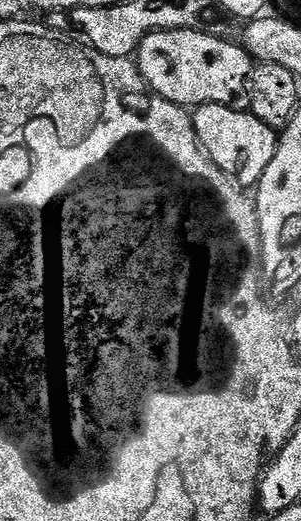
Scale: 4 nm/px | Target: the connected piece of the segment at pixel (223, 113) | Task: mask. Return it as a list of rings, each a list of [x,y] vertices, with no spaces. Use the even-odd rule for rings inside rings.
[[[198,104],[192,117],[197,140],[209,155],[209,159],[232,176],[238,184],[256,185],[263,170],[271,166],[271,158],[275,158],[278,133],[253,115],[252,111],[231,108],[227,104]]]

